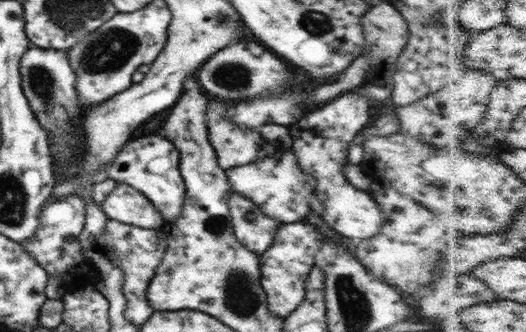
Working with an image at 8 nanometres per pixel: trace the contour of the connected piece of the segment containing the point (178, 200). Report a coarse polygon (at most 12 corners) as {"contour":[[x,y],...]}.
{"contour":[[162,134],[129,140],[92,175],[146,196],[169,226],[182,216],[179,150]]}

